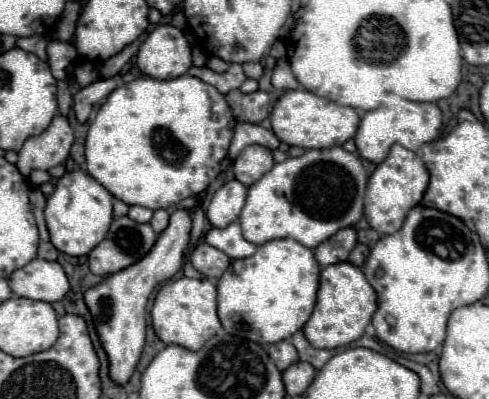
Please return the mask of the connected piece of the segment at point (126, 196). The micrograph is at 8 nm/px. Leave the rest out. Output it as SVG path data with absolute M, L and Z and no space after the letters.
M182 75L176 79L134 79L108 95L86 135L86 171L110 195L126 205L140 205L152 211L176 207L182 199L202 193L220 173L220 161L228 153L236 119L216 87Z

